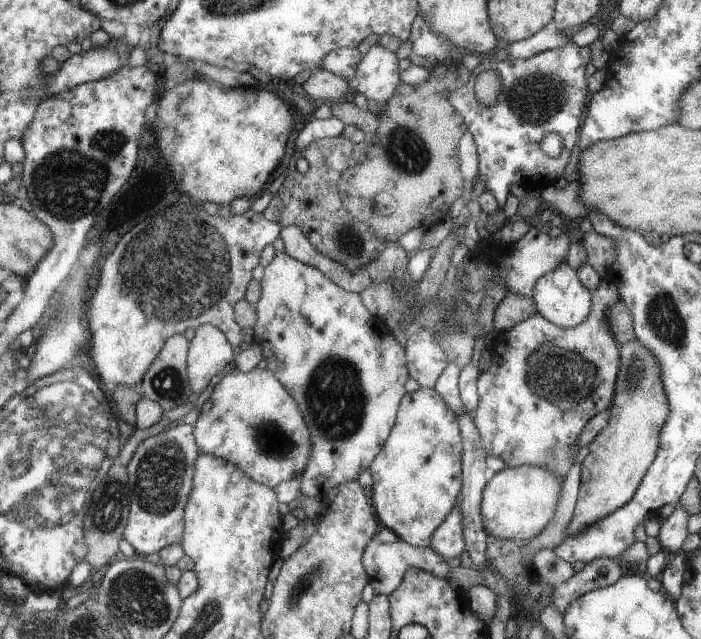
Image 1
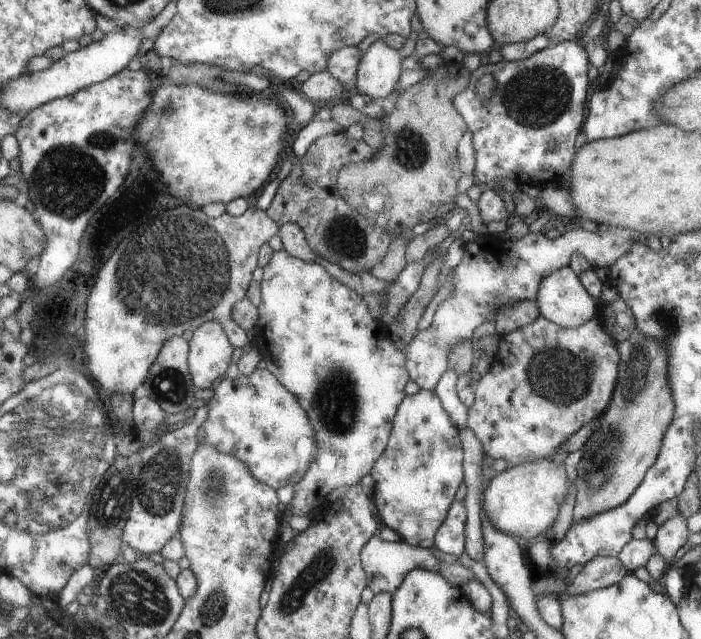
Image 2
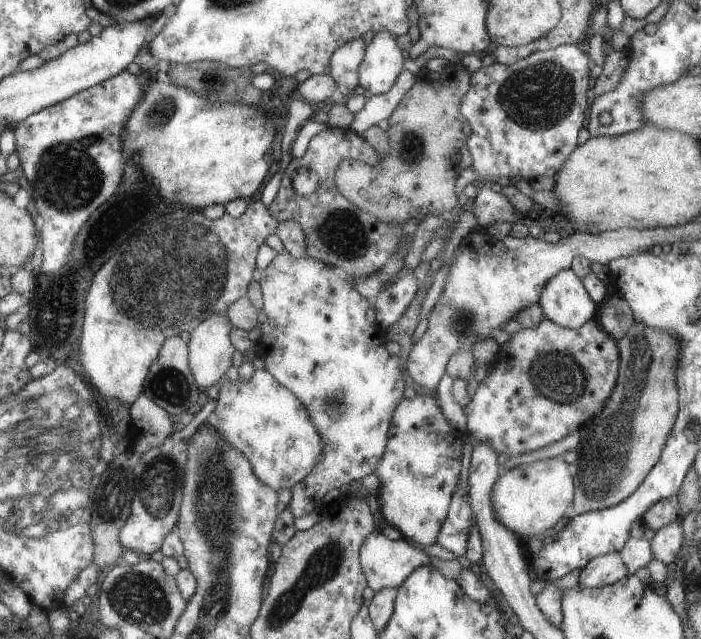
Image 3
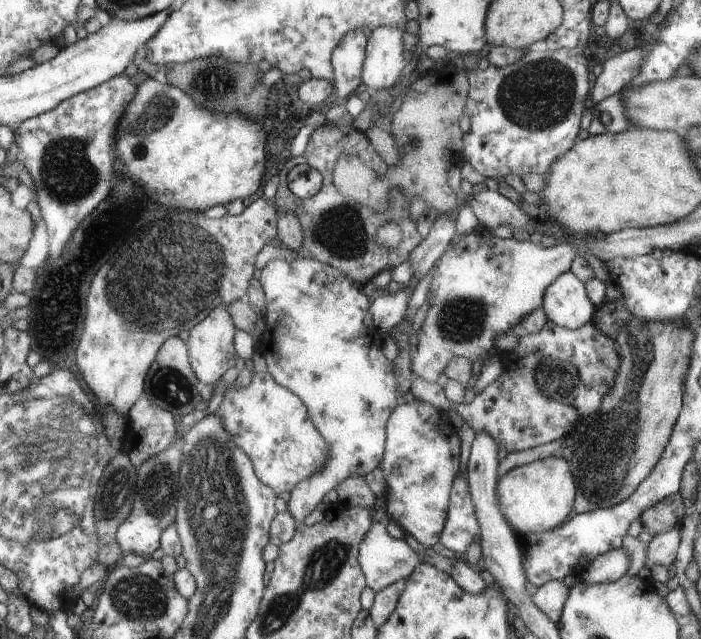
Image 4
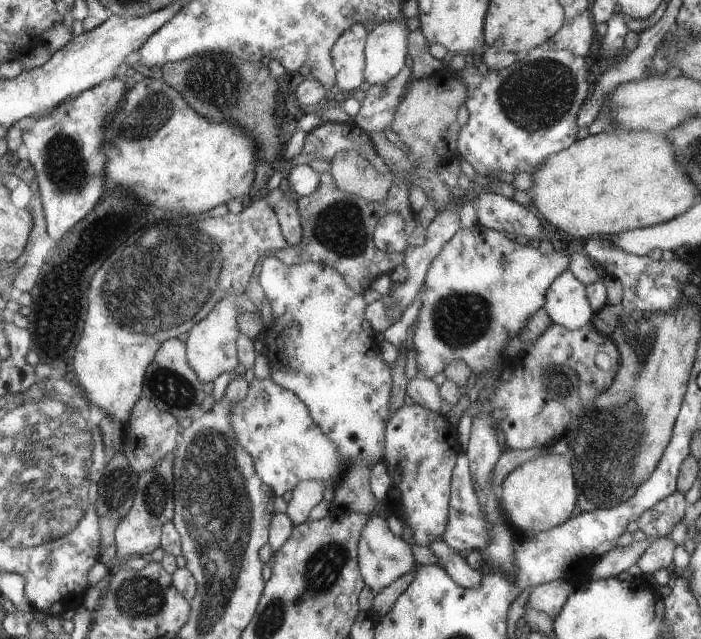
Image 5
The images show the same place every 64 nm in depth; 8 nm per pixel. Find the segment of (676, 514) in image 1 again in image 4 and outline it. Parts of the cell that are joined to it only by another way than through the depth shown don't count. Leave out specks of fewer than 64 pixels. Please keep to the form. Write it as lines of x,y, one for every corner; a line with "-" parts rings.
675,527
664,533
653,535
652,539
646,543
646,555
642,566
648,570
655,565
663,565
671,569
679,537
679,529

